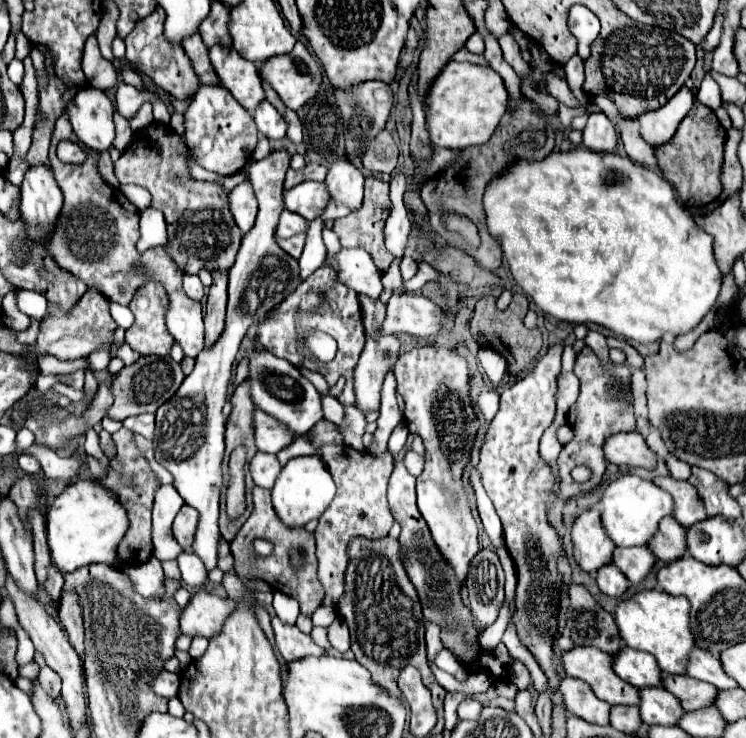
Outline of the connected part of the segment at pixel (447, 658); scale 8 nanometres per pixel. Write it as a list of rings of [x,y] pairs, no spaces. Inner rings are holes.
[[[447,649],[439,652],[435,659],[435,664],[438,668],[456,676],[458,680],[466,680],[466,678],[468,678],[468,674],[464,672],[464,668],[461,667],[453,654]]]

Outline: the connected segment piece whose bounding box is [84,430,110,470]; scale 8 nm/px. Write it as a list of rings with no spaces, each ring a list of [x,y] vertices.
[[[88,430],[86,432],[86,442],[84,442],[84,448],[86,448],[86,454],[96,458],[106,470],[110,470],[110,464],[108,464],[108,458],[102,454],[100,446],[98,446],[98,434],[94,430]]]

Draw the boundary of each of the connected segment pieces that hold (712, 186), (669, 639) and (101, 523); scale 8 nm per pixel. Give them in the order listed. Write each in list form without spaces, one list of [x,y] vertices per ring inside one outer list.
[[[696,100],[692,110],[680,122],[672,140],[654,148],[664,178],[678,190],[678,196],[686,206],[704,208],[704,204],[718,200],[722,192],[720,166],[722,166],[724,140],[726,140],[726,130],[720,126],[716,114],[708,110],[708,106]]]
[[[644,590],[628,600],[622,600],[616,608],[616,624],[622,642],[630,648],[650,652],[662,672],[686,674],[688,654],[694,648],[694,634],[690,630],[690,602],[682,596],[670,596],[660,590]]]
[[[76,480],[70,484],[46,512],[46,524],[50,556],[60,572],[74,572],[94,562],[110,566],[122,564],[116,550],[128,530],[128,514],[116,492],[104,488],[96,480]]]

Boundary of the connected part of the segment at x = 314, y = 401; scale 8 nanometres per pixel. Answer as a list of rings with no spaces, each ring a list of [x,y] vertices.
[[[248,352],[250,358],[250,382],[252,382],[252,398],[256,406],[268,414],[272,414],[278,420],[284,420],[290,430],[300,436],[310,426],[314,426],[322,418],[322,406],[320,406],[320,394],[312,386],[310,380],[306,380],[296,366],[288,364],[288,360],[276,358],[270,352]]]

